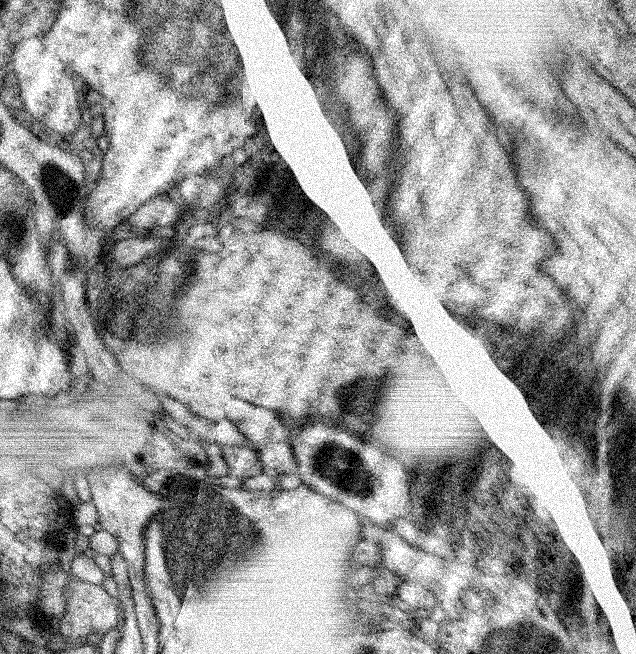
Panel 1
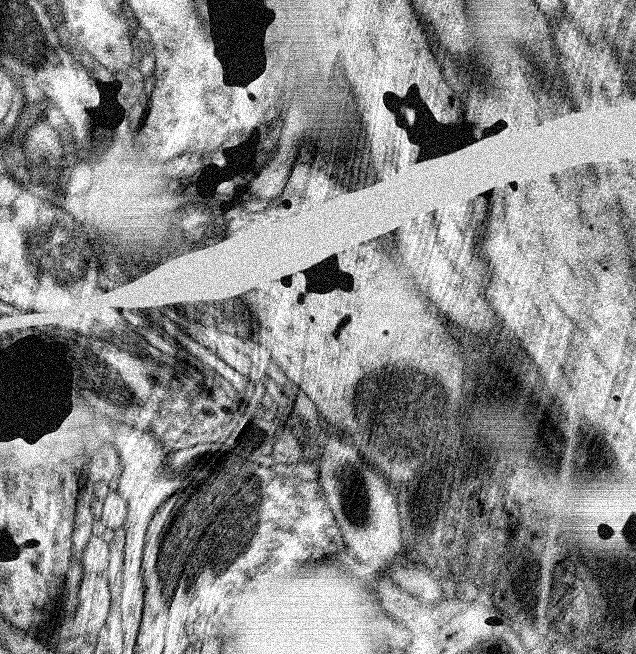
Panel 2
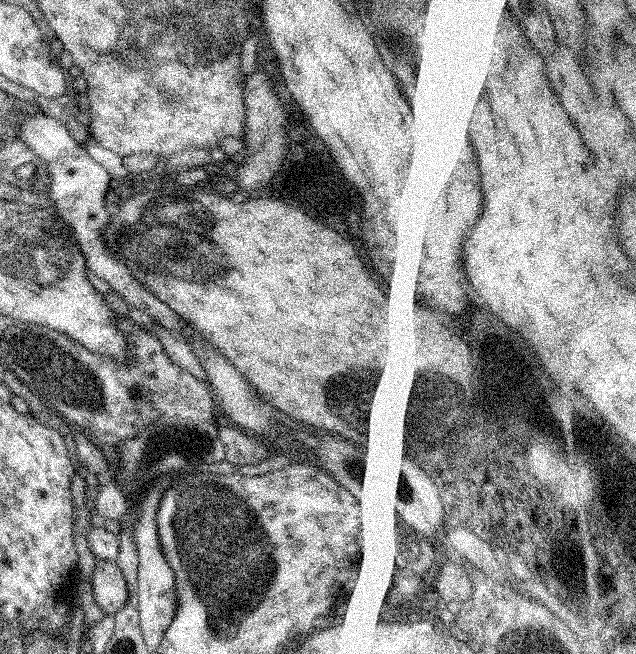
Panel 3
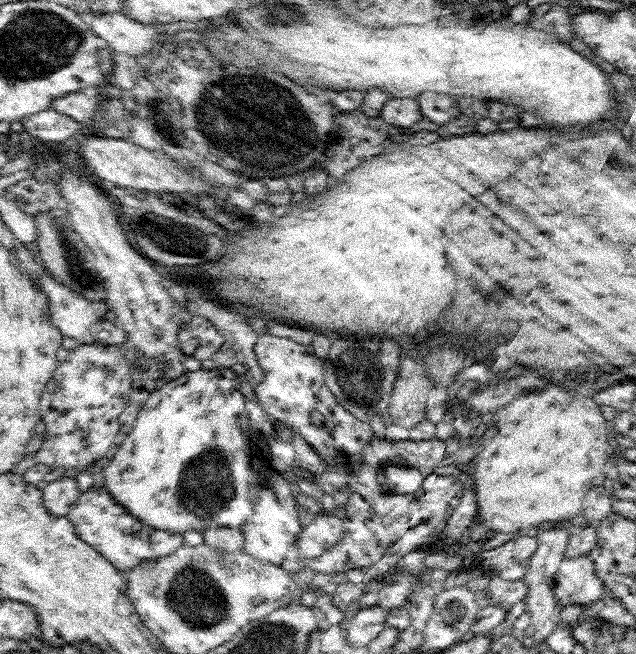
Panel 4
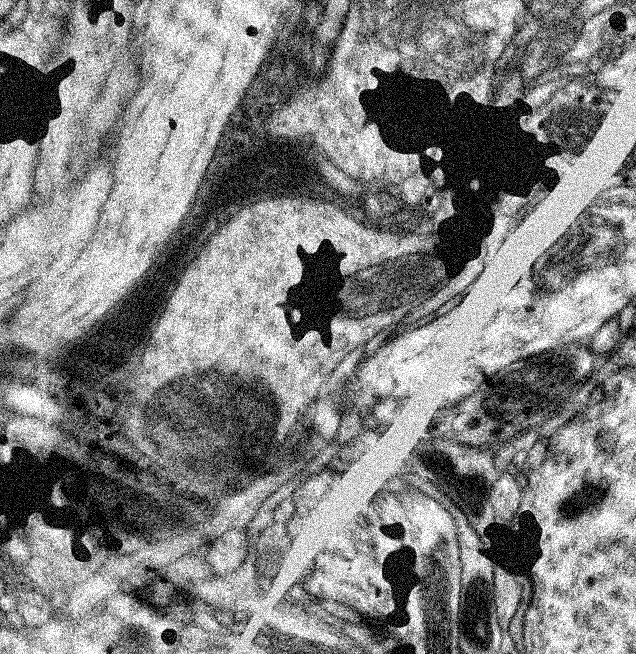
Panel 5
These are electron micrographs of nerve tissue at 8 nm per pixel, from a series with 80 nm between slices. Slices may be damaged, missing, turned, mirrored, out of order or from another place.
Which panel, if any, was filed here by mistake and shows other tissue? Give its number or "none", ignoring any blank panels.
4

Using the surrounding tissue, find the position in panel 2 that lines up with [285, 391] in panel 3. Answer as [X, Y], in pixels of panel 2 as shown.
[327, 399]

